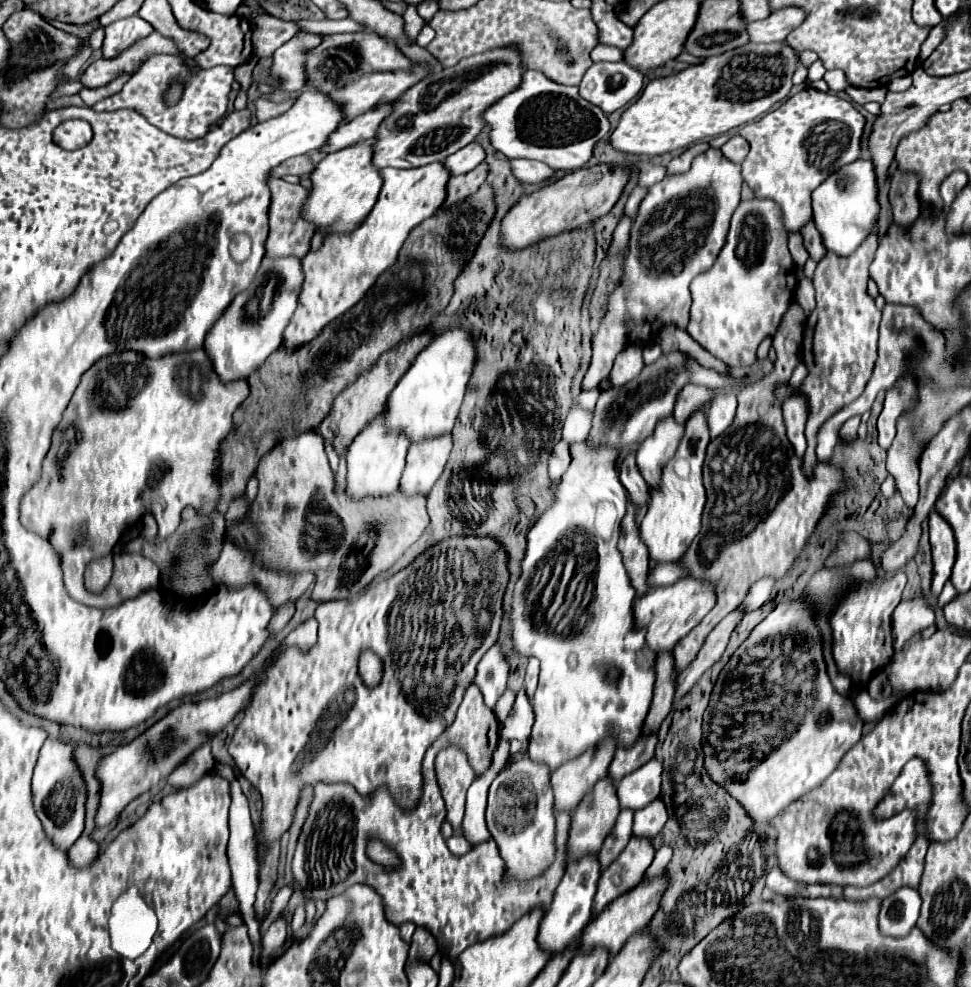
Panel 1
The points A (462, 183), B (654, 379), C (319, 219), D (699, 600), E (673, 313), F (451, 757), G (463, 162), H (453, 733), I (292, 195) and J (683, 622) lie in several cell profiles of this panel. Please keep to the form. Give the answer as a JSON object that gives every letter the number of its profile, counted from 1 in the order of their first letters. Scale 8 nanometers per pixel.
{"A":1,"B":2,"C":3,"D":4,"E":5,"F":6,"G":7,"H":8,"I":9,"J":4}

